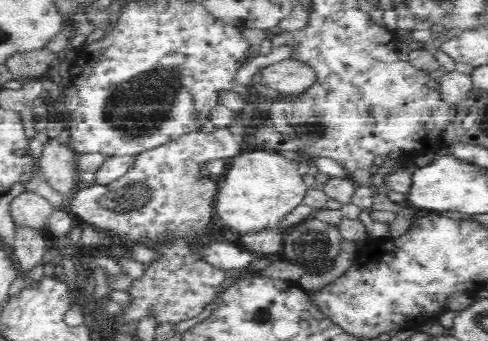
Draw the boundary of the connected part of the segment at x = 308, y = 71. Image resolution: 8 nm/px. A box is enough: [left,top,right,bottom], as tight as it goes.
[261,57,318,96]

